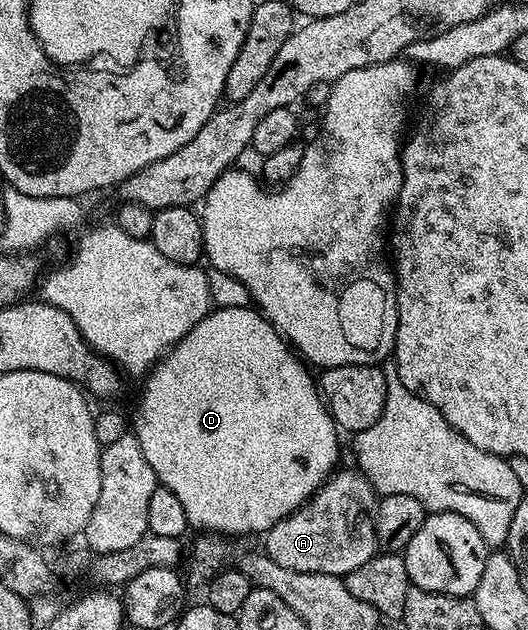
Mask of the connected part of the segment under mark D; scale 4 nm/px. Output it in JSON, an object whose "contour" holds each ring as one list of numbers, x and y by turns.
{"contour":[[247,306,242,308,217,308,211,310,210,314,205,315,198,324,192,328,192,330,185,335,182,340,153,367,150,368,148,374,145,376,144,382,146,384,142,387,142,396,138,399,138,408,134,411,134,419,132,415,132,434,140,441,140,449,144,453,144,458,147,459,148,465,152,465,152,473,156,473,159,484,161,486,172,489,172,493,176,493,176,498,180,501,180,506,184,508,184,513,188,517,190,522,190,527,198,533,215,533,220,537,231,537,230,535,258,535,261,536,263,533,269,531,272,525,276,525,284,517,288,517,297,509,301,507,303,503,307,503,312,496,318,491,319,487,330,478,332,472,339,466,338,463,338,435,340,436,339,428,336,426,334,418,330,416,330,412,326,410,326,402,322,399,322,393,319,387,319,384,316,382,315,376,314,379,310,376,311,368,307,366,305,362,295,352,292,350,291,344,287,343,283,339,281,333,279,333,270,322,266,320,266,316,262,314,261,311,255,309,253,306]]}

